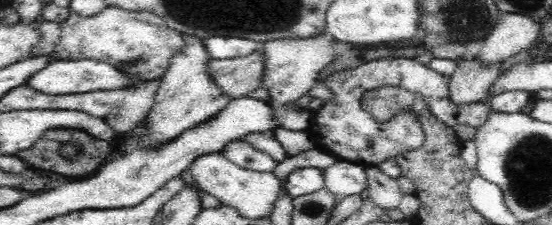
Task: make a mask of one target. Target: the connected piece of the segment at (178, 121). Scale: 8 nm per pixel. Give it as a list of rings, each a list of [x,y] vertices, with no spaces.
[[[186,36],[184,46],[172,54],[166,72],[159,77],[158,90],[147,118],[148,132],[138,141],[137,146],[152,148],[176,139],[188,128],[214,118],[230,102],[231,98],[223,93],[207,73],[210,59],[212,58],[207,55],[204,39]]]

